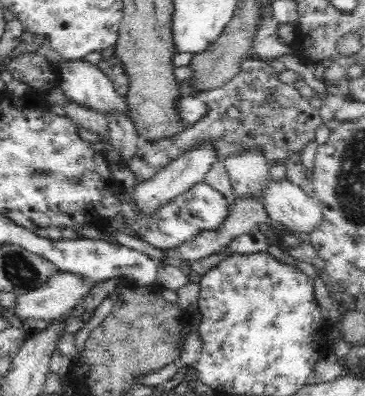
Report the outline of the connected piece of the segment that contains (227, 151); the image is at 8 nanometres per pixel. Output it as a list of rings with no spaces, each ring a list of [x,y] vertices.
[[[246,57],[240,64],[240,71],[223,86],[199,91],[195,95],[208,104],[204,119],[192,127],[185,127],[182,133],[170,139],[148,143],[138,138],[134,155],[125,163],[138,181],[154,177],[183,151],[201,141],[212,140],[220,159],[246,148],[264,148],[268,163],[276,158],[285,161],[286,156],[302,151],[308,142],[314,141],[315,129],[323,123],[319,109],[312,108],[309,100],[292,84],[283,83],[278,78],[268,61],[258,57]]]

